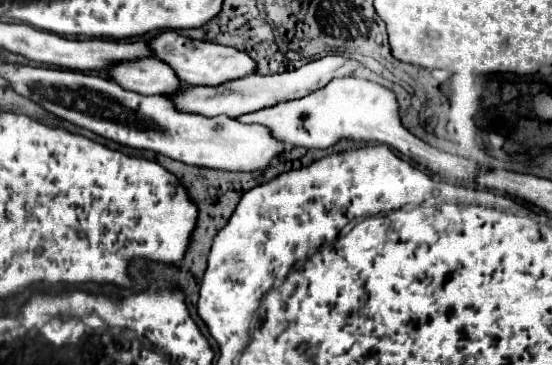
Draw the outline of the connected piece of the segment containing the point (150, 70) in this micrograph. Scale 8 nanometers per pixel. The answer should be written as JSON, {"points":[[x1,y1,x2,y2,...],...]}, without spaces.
{"points":[[144,59,140,63,122,63,120,67,112,67,110,75,124,89,136,91,140,95,172,97,184,87,184,81,178,79,174,69,160,59]]}

